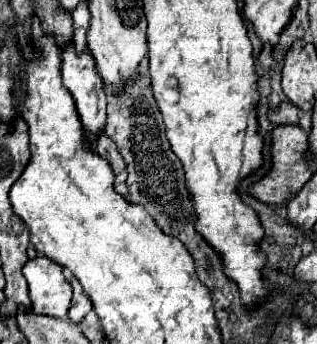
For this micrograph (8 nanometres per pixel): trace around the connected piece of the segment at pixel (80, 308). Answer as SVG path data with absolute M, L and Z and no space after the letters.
M73 276L71 278L71 288L73 288L73 300L71 300L71 310L69 310L69 318L73 322L79 322L85 314L89 314L93 310L93 304L89 300L89 296L83 292L79 280Z

